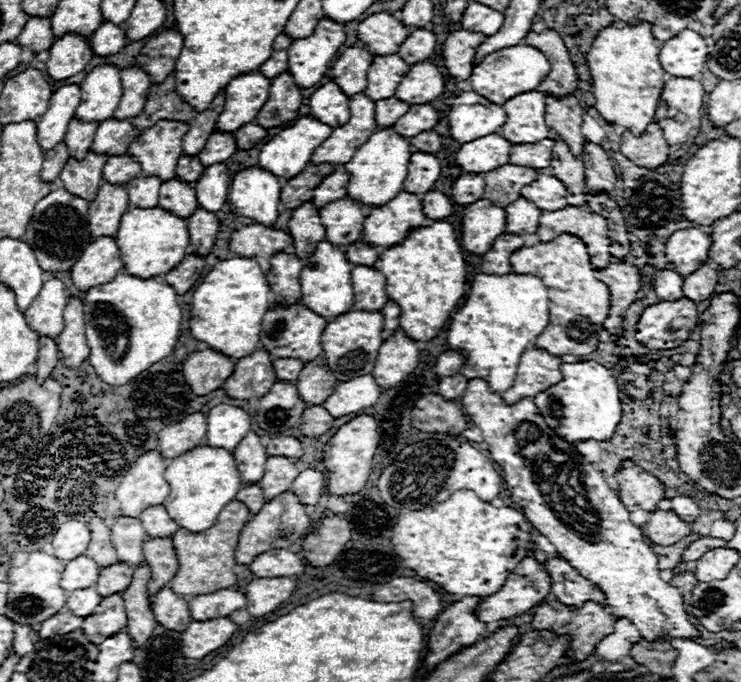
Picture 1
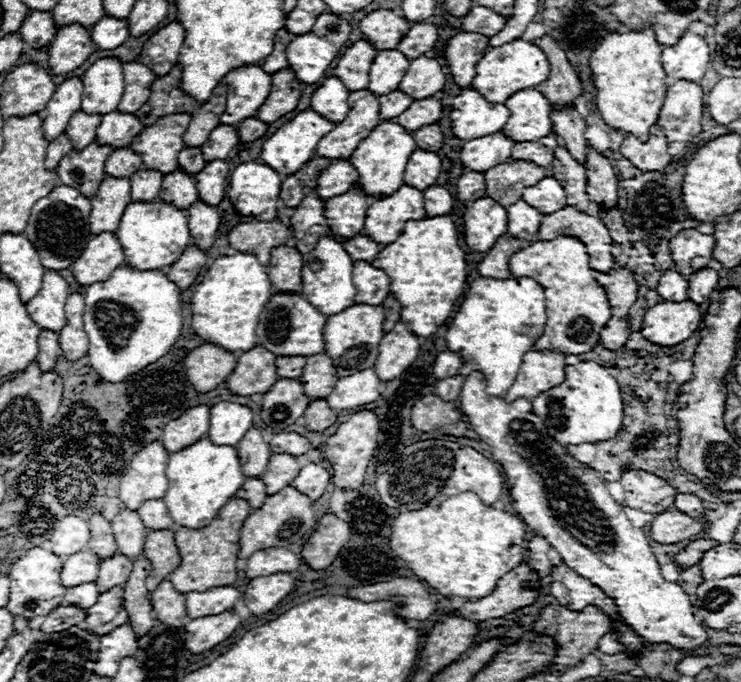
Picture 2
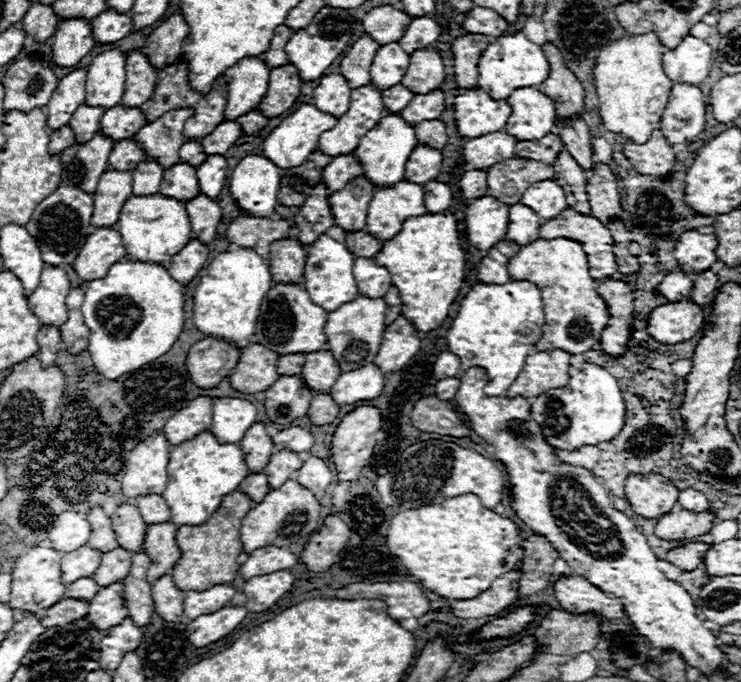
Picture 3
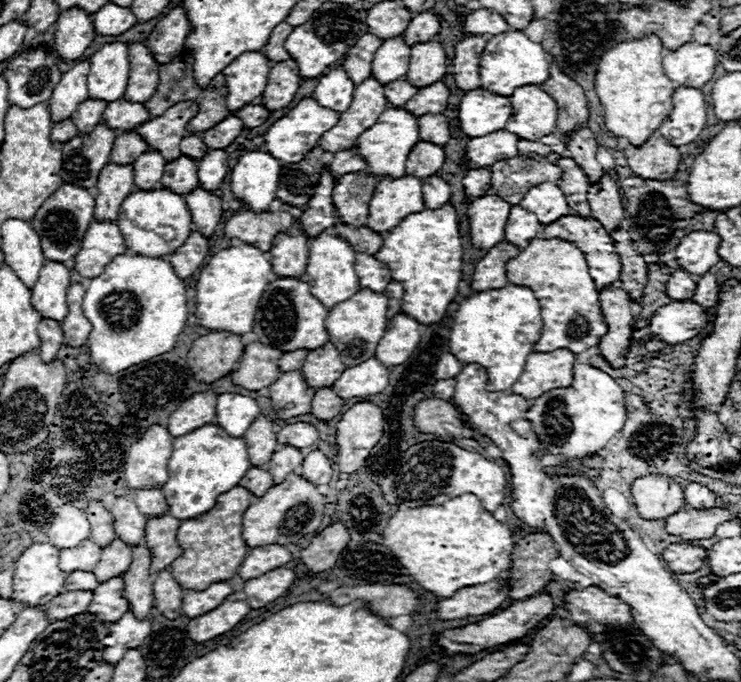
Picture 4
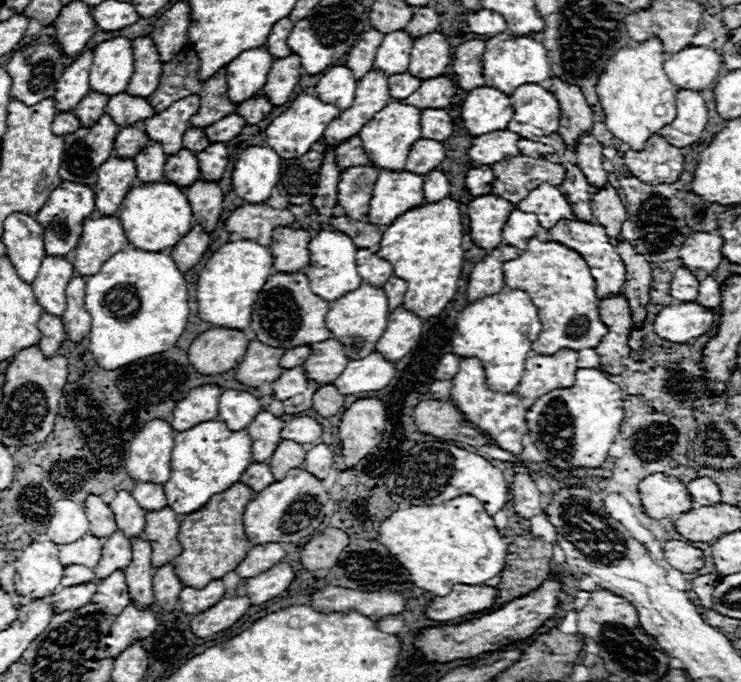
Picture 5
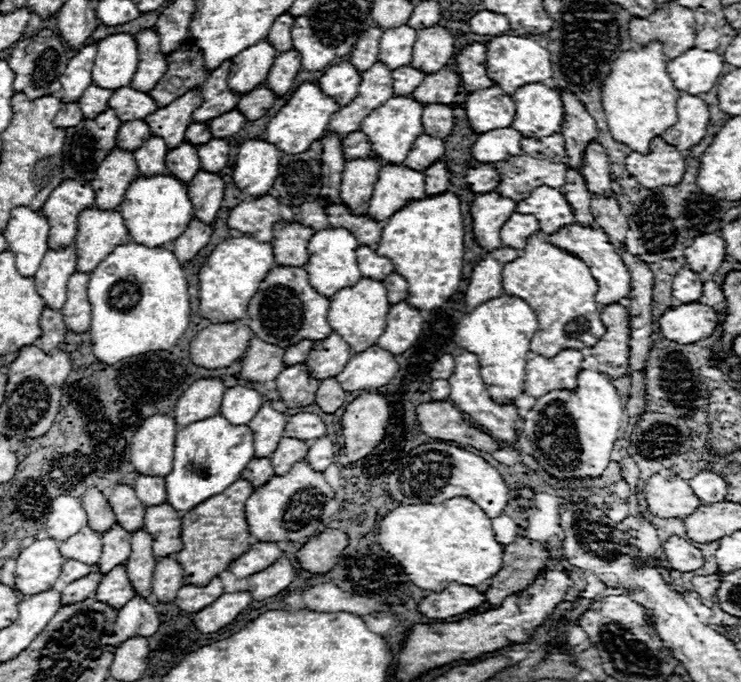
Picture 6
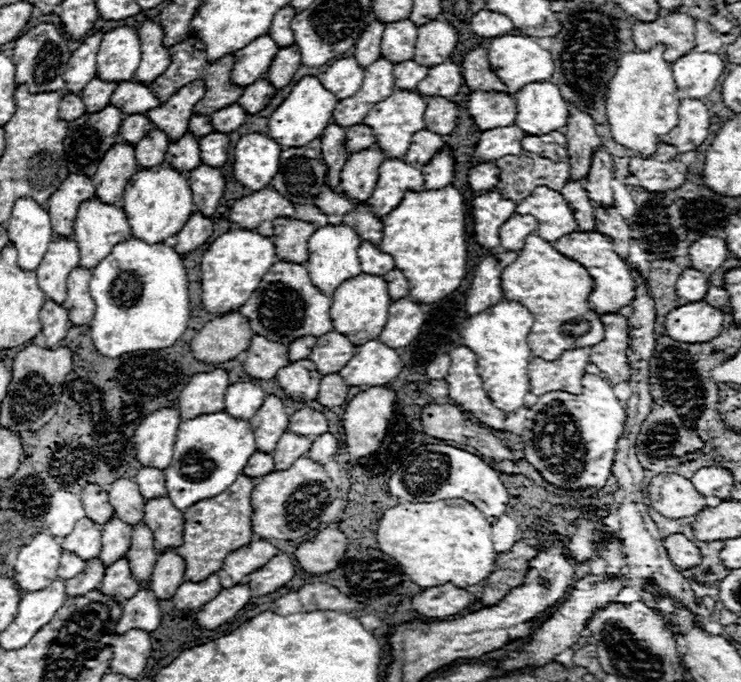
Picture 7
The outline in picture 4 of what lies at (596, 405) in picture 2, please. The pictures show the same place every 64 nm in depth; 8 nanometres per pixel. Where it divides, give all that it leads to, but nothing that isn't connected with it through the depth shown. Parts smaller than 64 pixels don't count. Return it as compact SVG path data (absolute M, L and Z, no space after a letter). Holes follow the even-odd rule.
M576 364L572 368L572 376L572 386L556 388L536 398L528 410L528 420L536 426L542 448L548 454L584 458L594 450L600 450L622 430L626 418L624 392L612 376L588 364Z

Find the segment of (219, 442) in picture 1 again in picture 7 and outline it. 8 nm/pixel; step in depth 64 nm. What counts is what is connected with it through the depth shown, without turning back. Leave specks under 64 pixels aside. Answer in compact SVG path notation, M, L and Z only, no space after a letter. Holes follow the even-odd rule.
M238 382L228 386L224 410L238 420L250 420L260 408L260 404L264 402L264 398L266 394L260 386L252 382Z

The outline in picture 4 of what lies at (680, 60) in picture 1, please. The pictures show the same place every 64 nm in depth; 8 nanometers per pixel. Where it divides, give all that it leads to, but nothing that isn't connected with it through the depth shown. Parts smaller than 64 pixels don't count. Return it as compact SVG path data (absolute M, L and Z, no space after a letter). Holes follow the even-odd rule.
M686 42L664 56L664 74L680 86L700 88L712 78L714 64L716 52L708 44Z

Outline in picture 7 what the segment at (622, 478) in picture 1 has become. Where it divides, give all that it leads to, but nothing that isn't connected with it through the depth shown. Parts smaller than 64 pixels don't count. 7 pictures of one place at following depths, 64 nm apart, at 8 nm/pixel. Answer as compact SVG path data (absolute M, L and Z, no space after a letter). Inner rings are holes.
M658 474L648 486L650 506L666 518L688 518L706 506L706 498L700 496L690 480L678 474Z

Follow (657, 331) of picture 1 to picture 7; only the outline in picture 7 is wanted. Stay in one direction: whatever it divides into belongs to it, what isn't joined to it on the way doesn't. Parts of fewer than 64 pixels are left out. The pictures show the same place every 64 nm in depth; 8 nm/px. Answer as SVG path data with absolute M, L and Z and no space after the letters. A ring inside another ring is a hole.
M690 302L668 312L664 332L676 342L710 342L722 330L724 314L704 302Z

